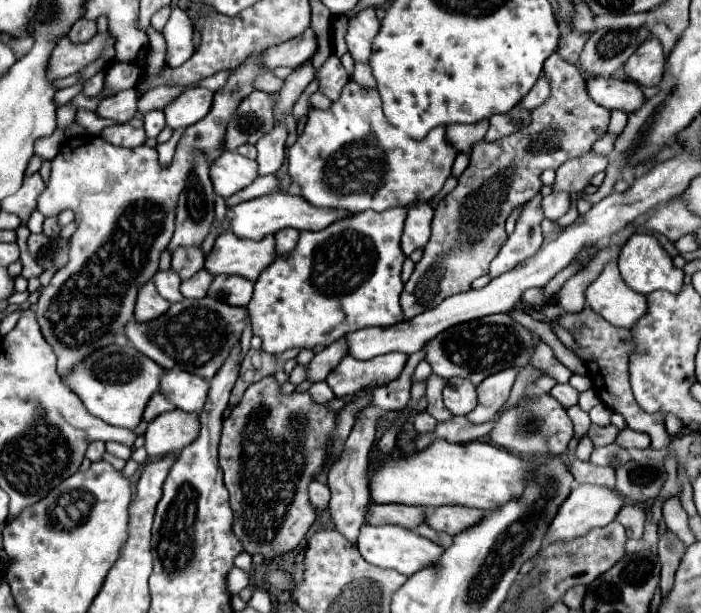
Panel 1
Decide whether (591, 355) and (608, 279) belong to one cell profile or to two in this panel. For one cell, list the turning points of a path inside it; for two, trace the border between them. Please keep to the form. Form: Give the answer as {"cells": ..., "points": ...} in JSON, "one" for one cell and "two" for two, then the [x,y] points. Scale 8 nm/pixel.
{"cells":"two","points":[[587,306],[590,306],[598,315],[602,315],[612,325],[623,327],[626,331],[629,331]]}

